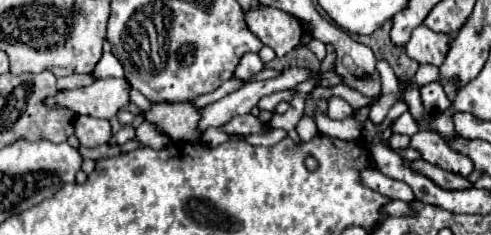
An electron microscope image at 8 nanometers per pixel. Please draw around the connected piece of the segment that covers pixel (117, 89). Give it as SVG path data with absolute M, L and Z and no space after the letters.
M126 78L94 80L94 84L86 88L58 92L54 98L48 98L46 104L60 104L76 114L94 118L112 118L120 108L130 104L130 84Z

